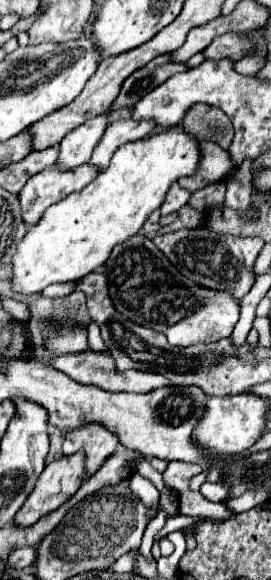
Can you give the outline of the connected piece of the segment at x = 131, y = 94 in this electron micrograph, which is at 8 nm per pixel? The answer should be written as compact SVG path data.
M165 53L161 57L157 57L155 61L151 61L149 65L145 65L143 69L135 71L125 83L123 89L119 93L119 101L113 105L113 109L119 107L131 107L135 101L139 101L139 97L147 95L149 91L153 91L155 87L159 87L161 83L165 83L171 75L179 73L179 71L187 71L189 67L185 63L175 63L171 61L171 55Z

